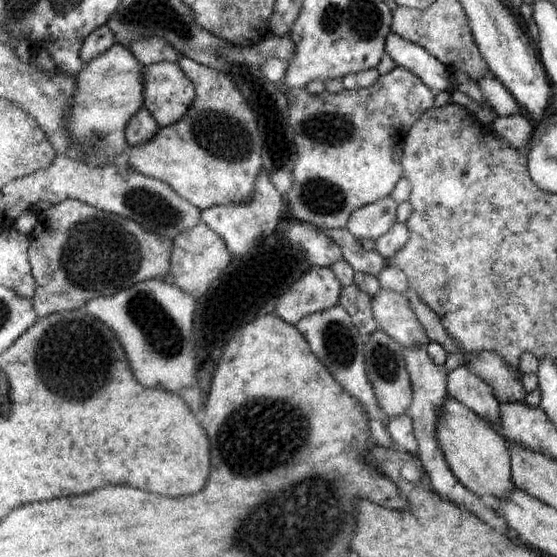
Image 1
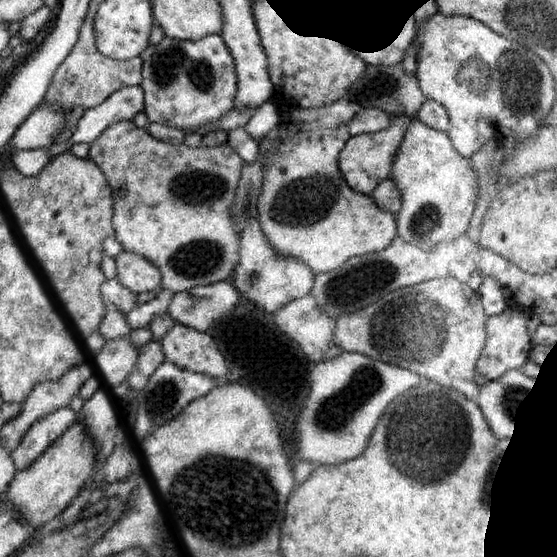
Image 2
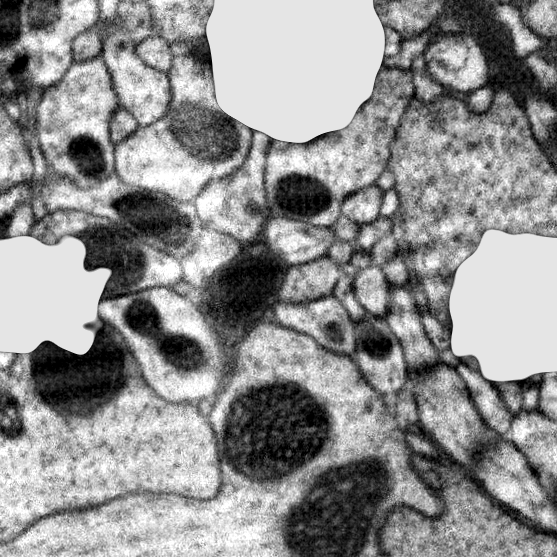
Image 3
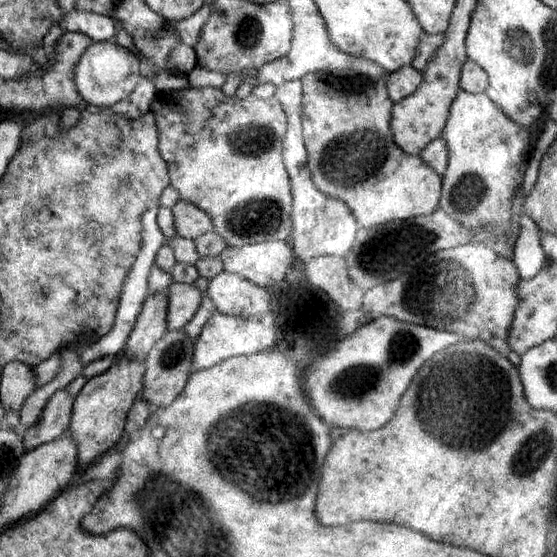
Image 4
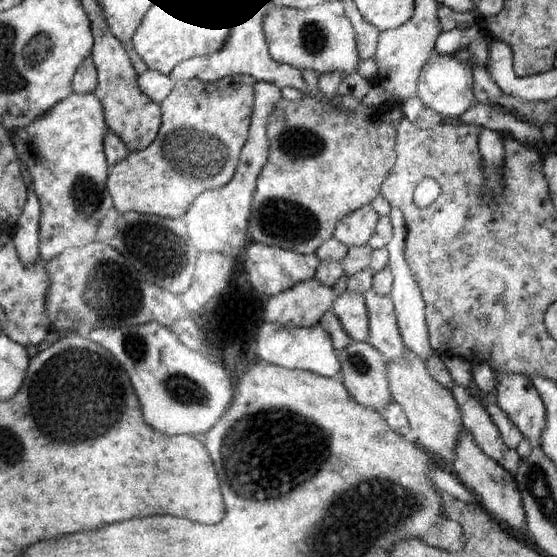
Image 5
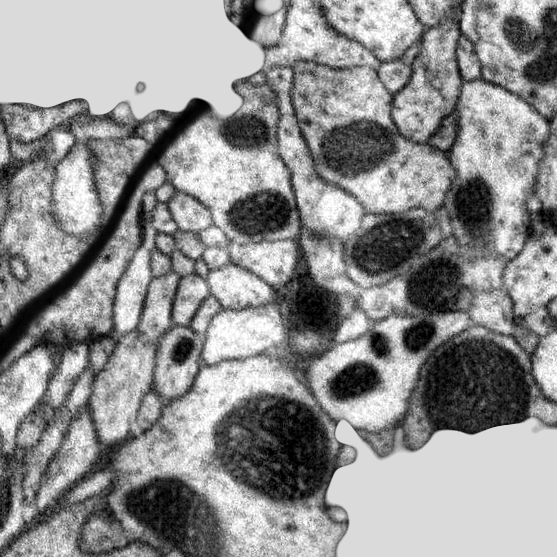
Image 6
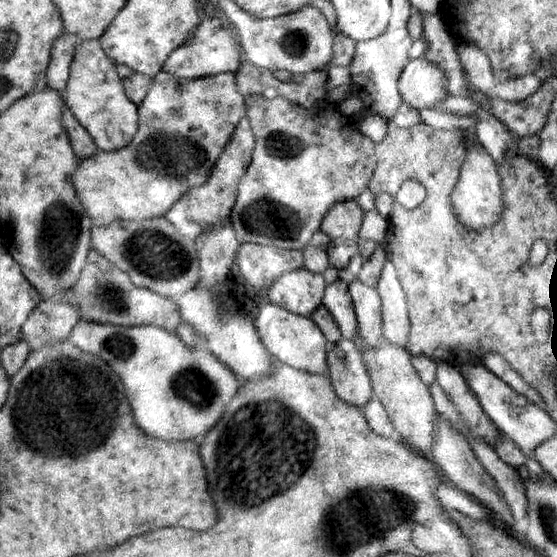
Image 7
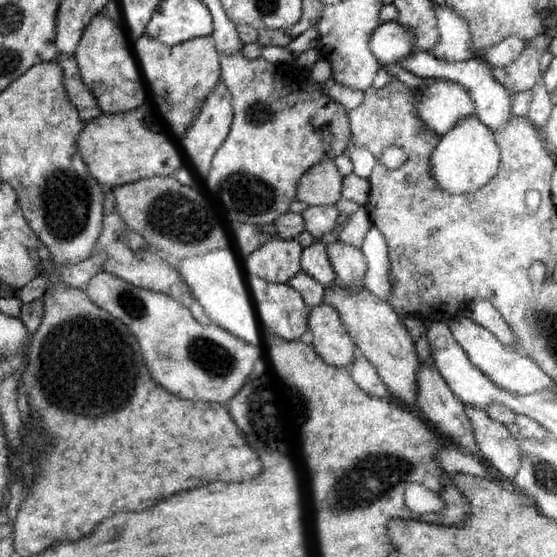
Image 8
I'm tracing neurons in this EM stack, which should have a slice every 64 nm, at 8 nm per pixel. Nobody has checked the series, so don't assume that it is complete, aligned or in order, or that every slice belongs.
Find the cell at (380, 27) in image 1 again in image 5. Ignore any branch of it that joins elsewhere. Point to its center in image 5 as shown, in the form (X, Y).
(321, 39)

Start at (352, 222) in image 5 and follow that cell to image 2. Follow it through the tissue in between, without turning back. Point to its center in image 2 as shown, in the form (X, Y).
(138, 278)

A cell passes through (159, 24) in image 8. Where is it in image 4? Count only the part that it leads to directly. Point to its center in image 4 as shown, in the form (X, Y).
(310, 52)

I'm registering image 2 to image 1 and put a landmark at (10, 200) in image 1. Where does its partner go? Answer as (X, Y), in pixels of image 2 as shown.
(509, 283)

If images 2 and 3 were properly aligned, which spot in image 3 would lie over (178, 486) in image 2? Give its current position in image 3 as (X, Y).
(314, 419)

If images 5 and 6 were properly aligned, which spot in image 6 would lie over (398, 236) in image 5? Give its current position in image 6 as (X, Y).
(146, 222)

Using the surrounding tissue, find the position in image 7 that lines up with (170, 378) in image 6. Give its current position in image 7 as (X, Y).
(358, 390)

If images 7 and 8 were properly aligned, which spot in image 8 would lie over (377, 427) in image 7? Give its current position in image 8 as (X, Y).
(368, 391)

